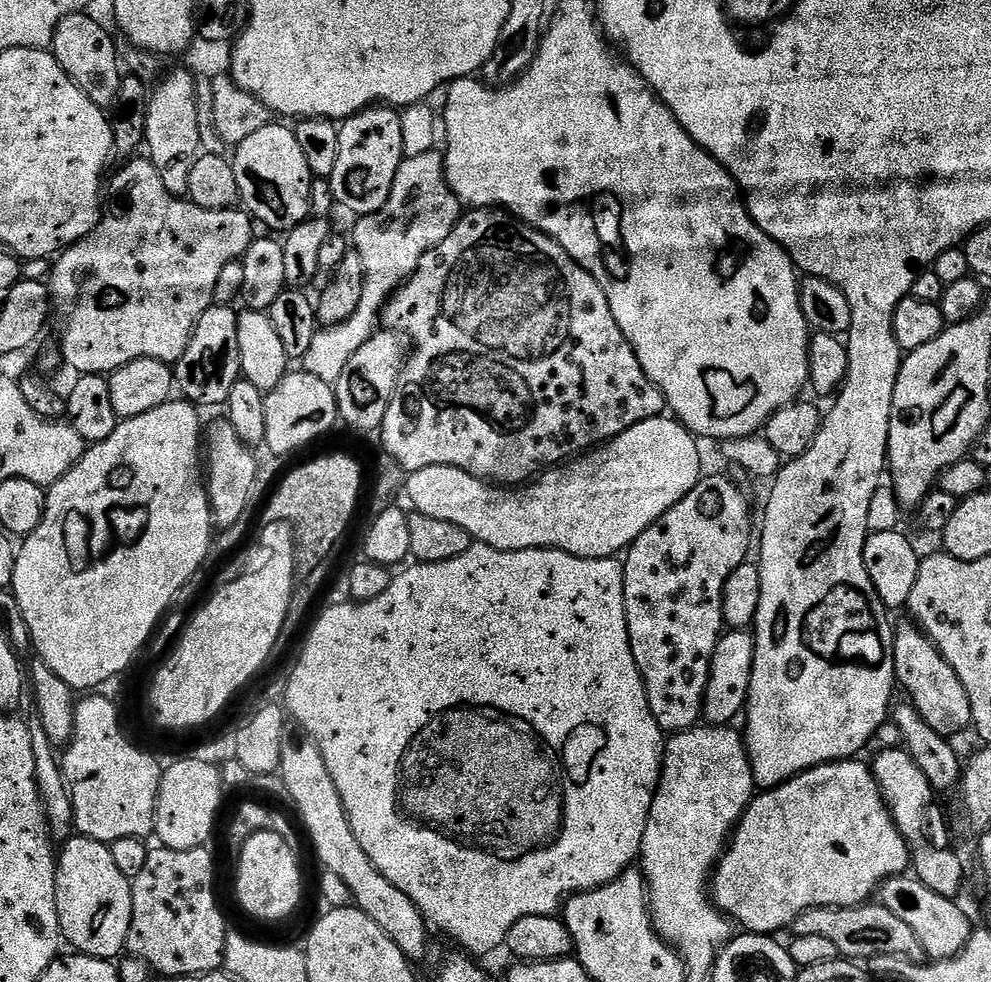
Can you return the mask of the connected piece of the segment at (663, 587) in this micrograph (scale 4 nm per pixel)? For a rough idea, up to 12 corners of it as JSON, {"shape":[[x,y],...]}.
{"shape":[[705,475],[623,557],[665,734],[701,723],[752,504]]}

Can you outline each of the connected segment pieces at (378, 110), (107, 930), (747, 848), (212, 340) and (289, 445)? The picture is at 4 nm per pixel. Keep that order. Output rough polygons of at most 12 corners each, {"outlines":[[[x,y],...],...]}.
{"outlines":[[[401,113],[339,125],[333,198],[353,217],[390,198],[404,161]],[[63,841],[60,934],[115,961],[132,921],[132,881],[109,845]],[[863,759],[761,791],[710,880],[744,932],[867,904],[910,849]],[[207,308],[174,384],[197,405],[227,405],[241,380],[238,312]],[[289,371],[264,397],[264,444],[288,456],[338,424],[336,390]]]}

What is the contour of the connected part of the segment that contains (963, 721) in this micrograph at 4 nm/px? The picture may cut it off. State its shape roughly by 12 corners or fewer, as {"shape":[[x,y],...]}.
{"shape":[[915,623],[894,632],[896,683],[926,726],[972,728],[966,686]]}

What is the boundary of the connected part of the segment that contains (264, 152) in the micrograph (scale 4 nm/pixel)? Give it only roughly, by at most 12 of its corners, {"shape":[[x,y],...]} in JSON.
{"shape":[[291,127],[235,145],[240,204],[287,234],[309,219],[312,171]]}

